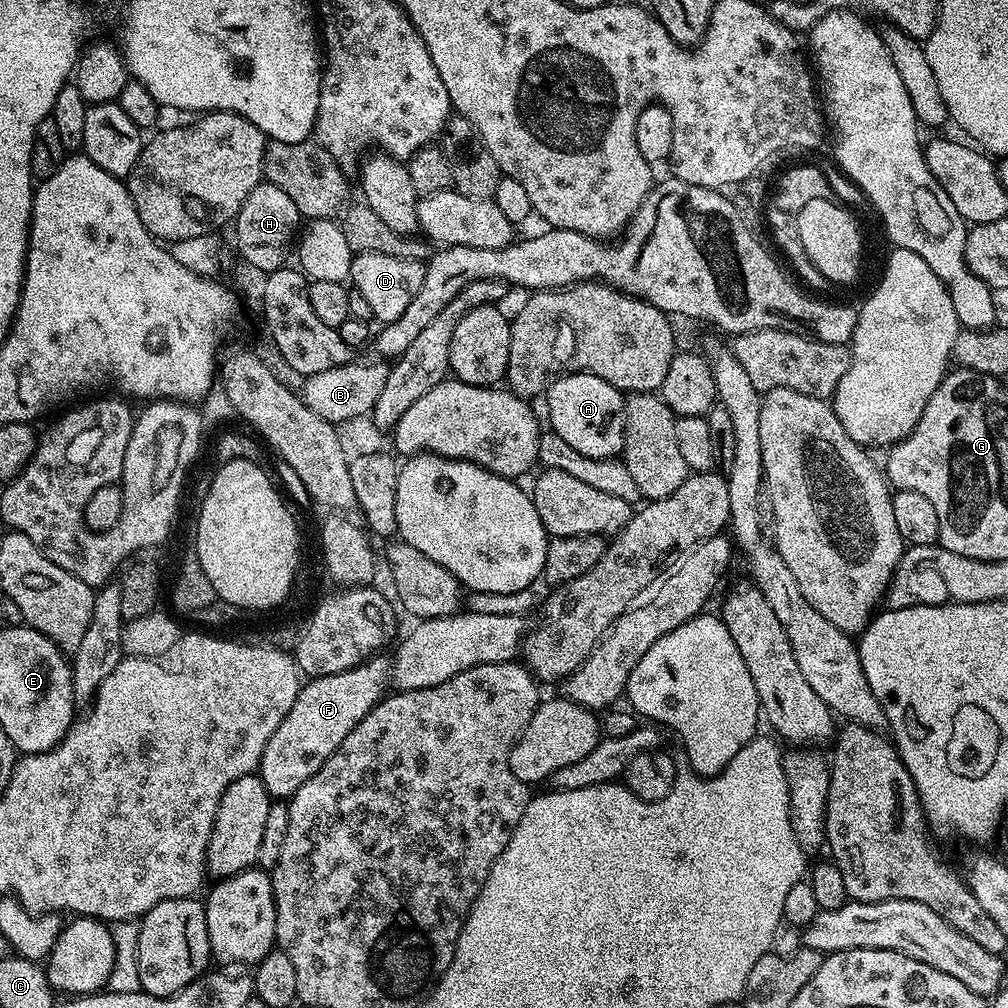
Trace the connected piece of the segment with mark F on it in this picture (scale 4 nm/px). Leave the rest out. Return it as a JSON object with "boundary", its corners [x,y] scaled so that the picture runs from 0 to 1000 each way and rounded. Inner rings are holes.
{"boundary":[[[373,649],[364,657],[342,667],[309,672],[299,682],[296,692],[292,692],[292,700],[288,700],[288,704],[284,708],[284,712],[280,712],[276,724],[272,724],[272,728],[268,728],[268,736],[264,736],[264,744],[260,744],[256,769],[264,780],[267,791],[289,792],[298,783],[300,776],[304,776],[312,768],[315,768],[317,761],[332,748],[335,740],[339,740],[343,728],[347,728],[347,724],[351,724],[351,720],[363,710],[365,705],[377,697],[383,687],[381,679],[383,683],[383,672],[387,667],[386,656],[382,652],[380,655],[379,652],[380,650]]]}

